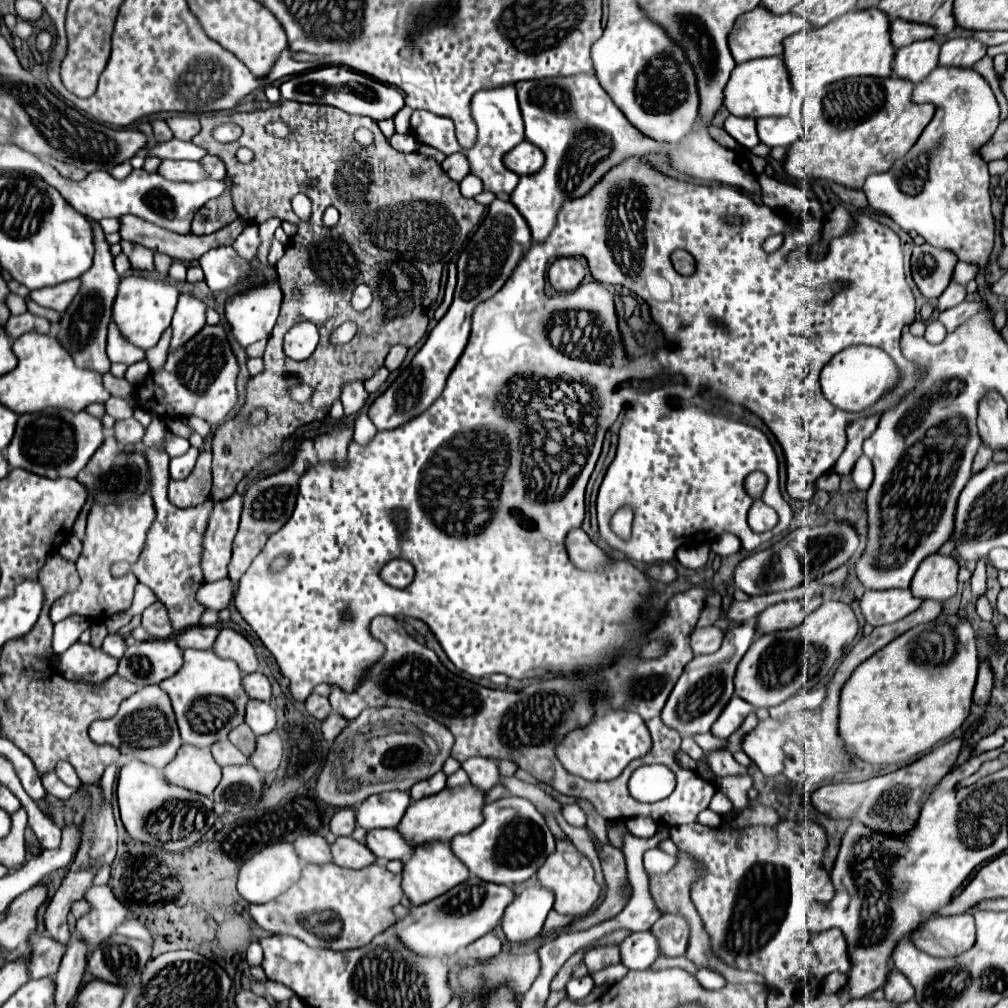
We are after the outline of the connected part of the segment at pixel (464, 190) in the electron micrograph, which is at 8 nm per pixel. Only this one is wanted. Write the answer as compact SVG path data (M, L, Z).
M473 174L465 176L465 178L459 182L459 186L461 186L461 194L463 194L465 198L475 198L477 194L483 192L483 182L481 182L477 176L473 176Z

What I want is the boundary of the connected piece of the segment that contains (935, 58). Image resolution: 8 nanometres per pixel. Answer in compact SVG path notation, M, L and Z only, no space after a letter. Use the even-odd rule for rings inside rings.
M921 40L897 50L893 74L911 82L921 82L939 64L939 42Z

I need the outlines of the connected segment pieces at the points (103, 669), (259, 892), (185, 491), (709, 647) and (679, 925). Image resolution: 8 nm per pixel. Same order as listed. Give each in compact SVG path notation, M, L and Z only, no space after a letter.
M75 642L67 652L61 654L61 658L51 656L49 662L65 680L85 682L91 686L103 684L117 672L119 666L119 662L107 656L101 648L93 648L91 644L81 642Z
M279 842L263 848L241 866L237 890L251 904L265 904L269 900L275 900L287 888L291 888L291 884L299 880L301 870L303 870L303 862L299 862L299 856L295 856L295 846L289 842Z
M201 450L193 472L185 480L169 482L169 502L177 508L193 508L209 500L211 492L211 450Z
M715 626L709 628L697 628L691 634L691 650L695 656L699 654L711 654L715 650L719 650L723 640L723 632Z
M663 914L651 928L651 932L657 936L661 954L665 956L683 956L689 944L689 924L687 918L681 914Z

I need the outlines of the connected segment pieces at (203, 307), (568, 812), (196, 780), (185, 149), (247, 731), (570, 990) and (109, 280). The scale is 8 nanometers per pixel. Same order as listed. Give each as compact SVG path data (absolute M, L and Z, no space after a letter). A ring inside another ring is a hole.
M185 292L179 296L179 304L171 322L173 328L171 348L183 346L191 336L195 336L205 326L205 312L207 312L207 304L195 298L193 294Z
M577 804L563 806L561 814L563 814L563 818L565 818L565 820L567 820L571 826L585 826L585 822L587 822L585 812L583 812L583 810L581 810Z
M183 744L175 760L165 766L165 776L181 788L211 796L221 780L221 766L215 764L209 748Z
M169 140L163 144L157 144L155 148L149 150L149 156L159 156L161 160L171 158L171 160L201 160L207 152L193 142L183 142L183 140Z
M241 724L237 728L231 730L229 740L245 754L251 756L251 752L255 752L255 744L257 744L257 736L251 732L251 728L247 724Z
M587 974L587 976L583 976L583 978L579 978L579 980L571 980L569 984L567 984L567 996L571 998L571 1000L583 1000L591 990L593 990L593 978Z
M95 222L93 228L95 228L93 266L81 276L81 280L83 280L81 290L61 318L57 338L71 352L71 356L73 356L75 364L79 364L79 368L87 368L87 370L95 370L95 372L105 374L111 366L111 362L107 358L107 352L105 352L107 326L109 326L109 320L111 320L111 308L113 308L113 302L115 302L115 296L117 296L117 286L119 286L121 278L113 268L113 254L109 252L109 244L105 240L105 234L103 234L99 222Z

